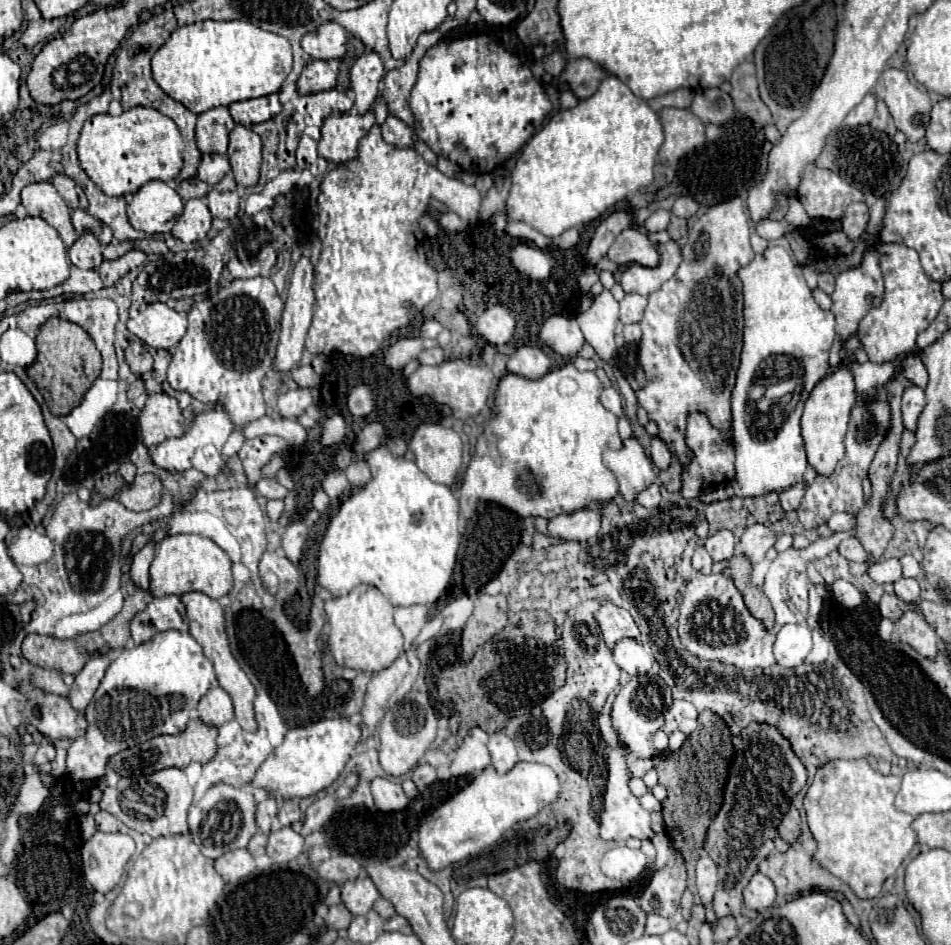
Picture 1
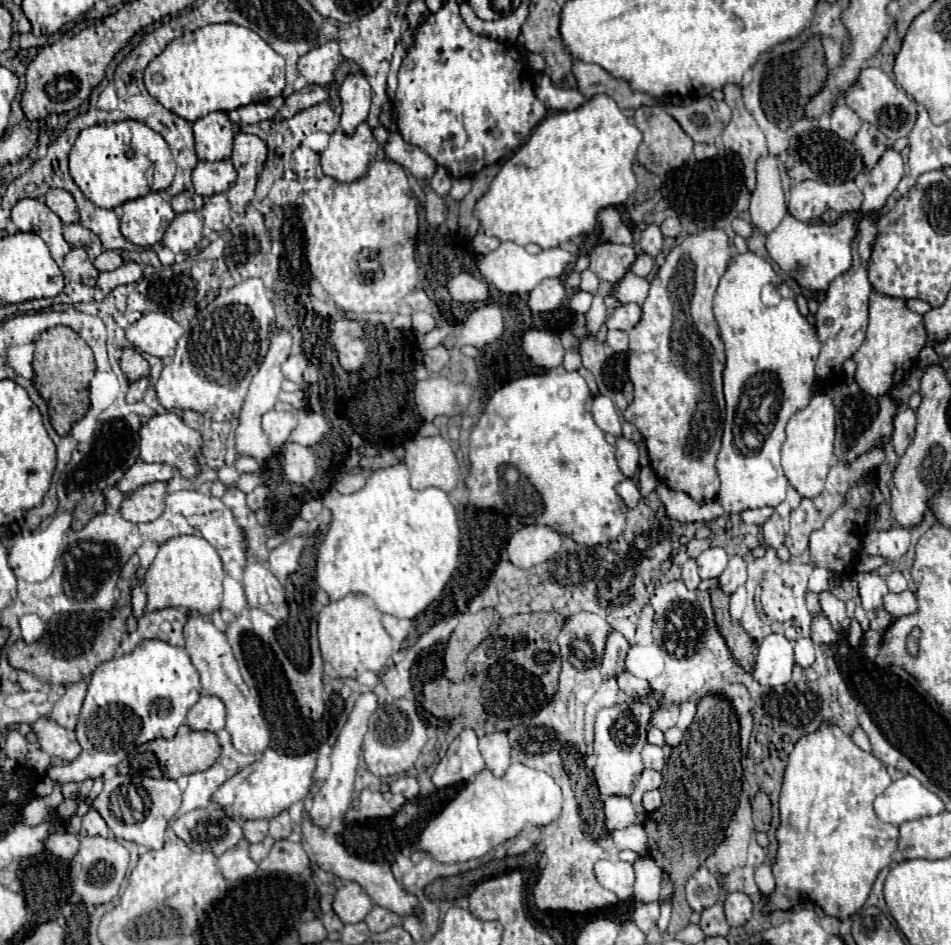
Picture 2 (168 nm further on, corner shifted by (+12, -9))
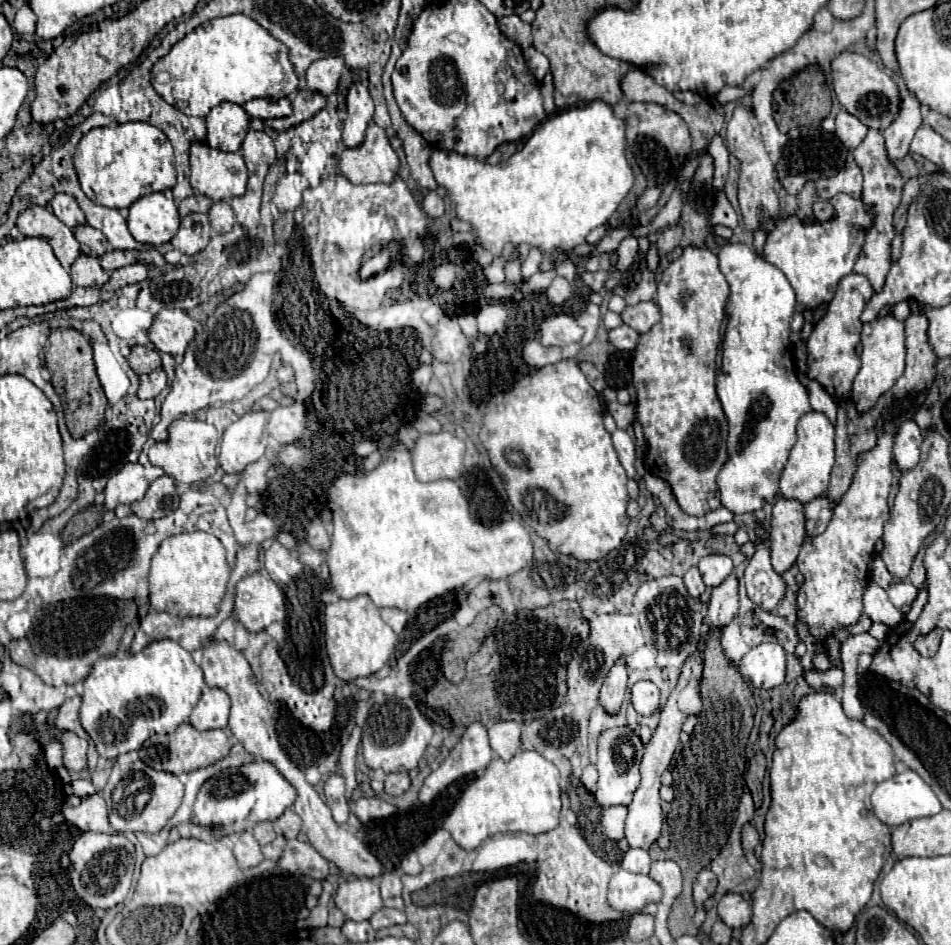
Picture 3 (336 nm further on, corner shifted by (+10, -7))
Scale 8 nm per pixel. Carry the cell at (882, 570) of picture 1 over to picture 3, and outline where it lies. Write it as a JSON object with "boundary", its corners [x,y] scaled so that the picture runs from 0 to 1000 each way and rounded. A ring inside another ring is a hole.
{"boundary":[[[914,617],[910,630],[907,630],[907,642],[910,642],[910,651],[918,657],[918,659],[937,659],[937,651],[950,651],[943,642],[937,640],[937,636],[933,634],[933,625],[926,623],[922,617]]]}

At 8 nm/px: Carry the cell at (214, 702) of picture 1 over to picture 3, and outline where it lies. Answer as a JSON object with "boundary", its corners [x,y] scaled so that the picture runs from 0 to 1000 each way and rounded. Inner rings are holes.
{"boundary":[[[216,727],[207,746],[201,752],[201,767],[205,771],[237,771],[241,761],[241,735],[234,729],[222,729]]]}

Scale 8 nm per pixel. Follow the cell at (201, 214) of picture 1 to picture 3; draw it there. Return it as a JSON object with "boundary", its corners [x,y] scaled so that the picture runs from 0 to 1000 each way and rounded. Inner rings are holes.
{"boundary":[[[209,225],[197,228],[190,234],[186,249],[180,253],[180,259],[195,270],[205,270],[218,261],[222,253],[220,247],[222,247],[222,238],[218,228],[209,228]]]}

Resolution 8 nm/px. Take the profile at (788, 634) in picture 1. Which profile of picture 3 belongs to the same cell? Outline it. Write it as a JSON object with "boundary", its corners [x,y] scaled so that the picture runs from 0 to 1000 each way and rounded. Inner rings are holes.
{"boundary":[[[800,680],[792,685],[777,702],[779,714],[783,714],[794,729],[813,729],[825,719],[825,689],[817,680]]]}

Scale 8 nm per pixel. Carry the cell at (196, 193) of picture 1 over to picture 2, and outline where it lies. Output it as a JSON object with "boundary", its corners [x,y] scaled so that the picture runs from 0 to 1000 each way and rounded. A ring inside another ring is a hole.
{"boundary":[[[190,202],[180,211],[180,219],[184,225],[195,225],[195,223],[209,223],[213,217],[213,211],[209,206],[201,206],[199,202]]]}

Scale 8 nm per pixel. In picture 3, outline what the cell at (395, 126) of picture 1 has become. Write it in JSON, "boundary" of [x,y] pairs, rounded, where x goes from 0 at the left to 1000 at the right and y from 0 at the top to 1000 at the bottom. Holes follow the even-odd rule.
{"boundary":[[[621,107],[615,113],[600,113],[573,126],[550,158],[537,164],[531,175],[514,175],[476,160],[455,160],[451,170],[460,196],[472,202],[481,232],[497,238],[504,259],[527,272],[533,257],[565,261],[571,268],[581,263],[603,263],[615,257],[621,242],[640,234],[651,215],[666,198],[666,181],[657,168],[657,130],[647,124],[645,115],[634,107]]]}

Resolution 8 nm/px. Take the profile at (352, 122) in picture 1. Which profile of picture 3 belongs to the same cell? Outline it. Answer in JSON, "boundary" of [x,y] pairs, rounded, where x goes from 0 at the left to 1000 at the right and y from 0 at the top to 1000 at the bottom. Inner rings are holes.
{"boundary":[[[390,130],[386,134],[384,151],[359,162],[356,179],[369,194],[413,194],[420,183],[420,166],[413,160],[407,141]]]}

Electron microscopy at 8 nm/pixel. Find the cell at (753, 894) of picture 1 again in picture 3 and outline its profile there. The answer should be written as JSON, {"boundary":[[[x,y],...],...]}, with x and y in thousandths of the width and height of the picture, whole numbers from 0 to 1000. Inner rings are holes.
{"boundary":[[[764,945],[754,956],[754,966],[756,966],[756,972],[769,983],[783,981],[790,975],[790,958],[775,945]]]}

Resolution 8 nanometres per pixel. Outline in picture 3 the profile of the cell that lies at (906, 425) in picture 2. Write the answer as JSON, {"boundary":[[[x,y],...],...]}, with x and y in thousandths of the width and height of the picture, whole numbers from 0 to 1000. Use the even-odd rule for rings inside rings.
{"boundary":[[[952,446],[943,460],[941,460],[941,471],[939,471],[939,486],[941,492],[947,501],[960,496],[966,488],[966,473],[968,473],[968,456],[962,446]]]}

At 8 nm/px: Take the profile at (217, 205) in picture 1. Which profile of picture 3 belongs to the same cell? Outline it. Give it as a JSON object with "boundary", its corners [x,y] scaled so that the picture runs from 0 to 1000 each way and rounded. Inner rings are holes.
{"boundary":[[[239,213],[224,215],[224,219],[220,221],[220,234],[222,234],[224,244],[228,244],[228,247],[243,244],[243,240],[247,236],[247,228],[245,228],[243,217]]]}

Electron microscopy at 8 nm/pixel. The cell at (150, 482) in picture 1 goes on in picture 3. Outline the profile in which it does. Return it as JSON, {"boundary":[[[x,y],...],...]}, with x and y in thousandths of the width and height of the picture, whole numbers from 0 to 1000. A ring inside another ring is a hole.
{"boundary":[[[169,503],[159,511],[148,530],[138,532],[138,539],[148,549],[167,549],[182,543],[188,534],[188,522],[182,505]]]}

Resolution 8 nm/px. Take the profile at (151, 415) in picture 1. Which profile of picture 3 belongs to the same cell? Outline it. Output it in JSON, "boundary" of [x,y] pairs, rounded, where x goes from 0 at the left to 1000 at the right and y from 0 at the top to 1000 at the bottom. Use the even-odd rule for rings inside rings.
{"boundary":[[[186,443],[178,452],[178,465],[174,469],[161,469],[157,475],[157,488],[161,492],[169,492],[178,505],[182,505],[186,511],[207,511],[216,509],[228,498],[228,475],[230,458],[226,450],[220,450],[209,443]]]}

